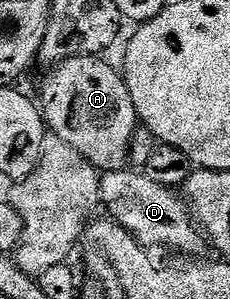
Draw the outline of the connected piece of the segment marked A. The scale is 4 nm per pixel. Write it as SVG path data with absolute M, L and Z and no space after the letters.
M73 56L63 64L55 65L52 77L40 88L39 103L45 125L50 129L51 135L57 140L66 142L82 158L86 158L101 173L122 172L129 167L128 147L132 136L138 127L134 98L130 98L130 90L126 86L123 75L116 72L100 56Z

